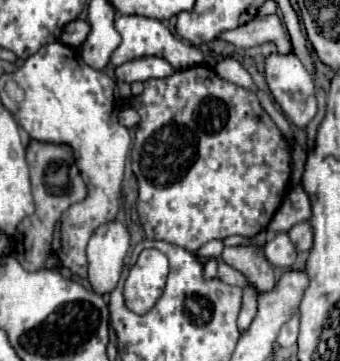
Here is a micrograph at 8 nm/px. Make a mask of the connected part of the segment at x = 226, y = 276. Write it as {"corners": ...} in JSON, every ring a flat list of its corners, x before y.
{"corners":[[216,258,216,262,218,262,218,278,222,282,226,282,226,284,240,284,240,286,248,284,248,280,244,280,244,276,240,276,240,272,230,268,222,258]]}

